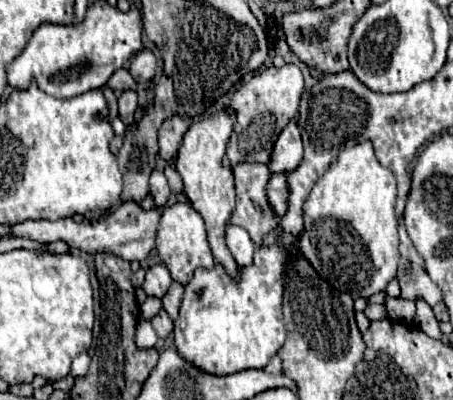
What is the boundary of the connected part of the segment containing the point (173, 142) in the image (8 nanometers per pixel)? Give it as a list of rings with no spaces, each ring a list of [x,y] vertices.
[[[173,115],[161,123],[159,129],[159,155],[163,159],[173,159],[177,155],[177,149],[181,145],[181,139],[185,131],[189,129],[189,121],[185,121],[179,115]]]

